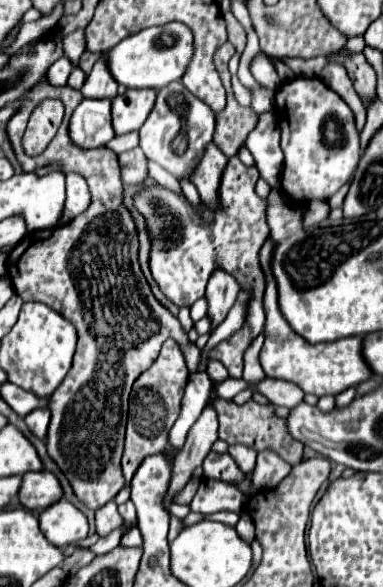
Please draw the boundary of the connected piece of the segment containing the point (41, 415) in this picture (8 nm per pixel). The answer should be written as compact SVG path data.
M37 408L37 410L33 410L31 414L27 414L25 416L25 422L27 422L27 426L37 434L37 436L45 436L45 432L47 432L47 426L49 426L49 410L47 408Z

